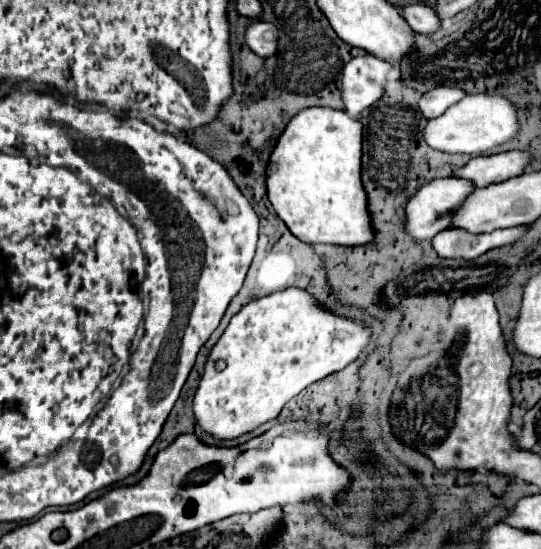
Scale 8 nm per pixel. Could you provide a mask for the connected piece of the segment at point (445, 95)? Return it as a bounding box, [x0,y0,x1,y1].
[420,87,466,119]

